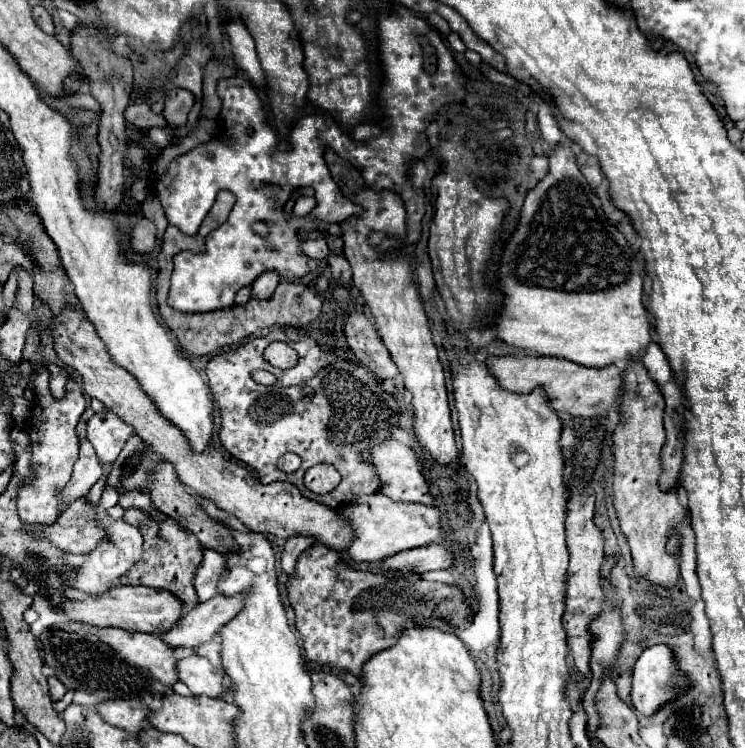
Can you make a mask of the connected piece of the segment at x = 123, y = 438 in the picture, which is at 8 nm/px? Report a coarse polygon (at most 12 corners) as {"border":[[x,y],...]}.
{"border":[[104,409],[86,423],[98,461],[112,463],[132,427]]}

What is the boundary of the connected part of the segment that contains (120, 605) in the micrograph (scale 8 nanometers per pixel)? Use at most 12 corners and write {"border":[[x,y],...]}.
{"border":[[108,589],[52,609],[94,627],[164,633],[182,603],[164,589]]}

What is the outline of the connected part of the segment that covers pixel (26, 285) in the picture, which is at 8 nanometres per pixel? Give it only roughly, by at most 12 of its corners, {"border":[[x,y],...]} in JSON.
{"border":[[16,267],[18,289],[16,307],[22,313],[32,311],[32,275]]}

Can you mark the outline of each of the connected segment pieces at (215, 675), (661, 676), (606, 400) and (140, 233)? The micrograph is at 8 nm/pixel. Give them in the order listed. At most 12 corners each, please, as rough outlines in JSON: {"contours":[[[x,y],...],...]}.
{"contours":[[[190,655],[176,665],[194,695],[218,697],[224,671],[206,657]],[[646,647],[632,673],[632,705],[650,717],[690,689],[674,651]],[[490,355],[512,393],[552,409],[618,421],[622,371],[556,357]],[[140,219],[130,233],[136,253],[150,253],[156,247],[156,227]]]}

